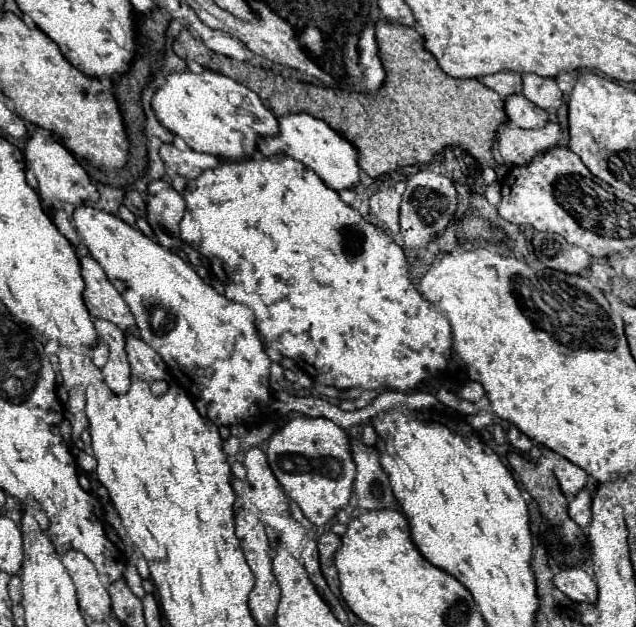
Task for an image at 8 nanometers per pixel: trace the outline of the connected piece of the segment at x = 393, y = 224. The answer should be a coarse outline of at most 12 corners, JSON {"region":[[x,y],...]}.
{"region":[[392,187],[370,197],[372,215],[392,233],[400,231],[400,197]]}

